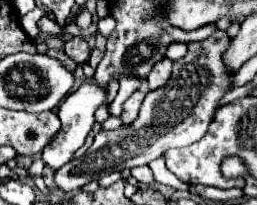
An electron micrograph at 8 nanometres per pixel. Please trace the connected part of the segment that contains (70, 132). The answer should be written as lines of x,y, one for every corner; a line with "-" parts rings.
85,64
85,81
81,83
81,87
73,93
69,93
65,97
65,101
59,105
59,119
61,119
61,129
55,135
55,141
51,141
51,145
47,145
47,149
43,149
43,161
51,167
51,169
59,169
61,165
65,165
67,161
71,161
73,153
83,145
85,137
89,135
89,131
95,125
95,109
107,103
107,87
101,87
95,83
95,69
91,69
89,64

